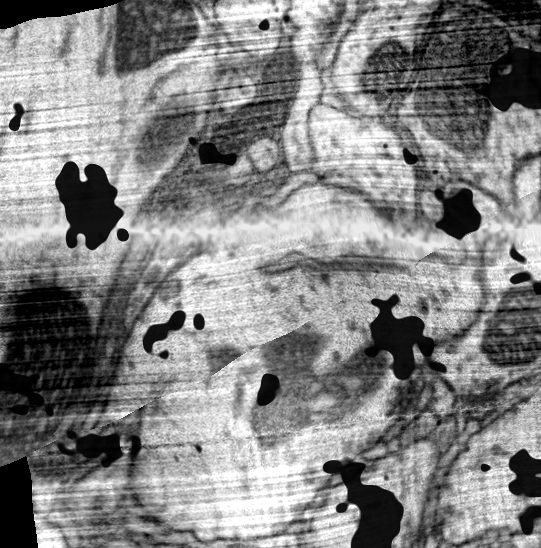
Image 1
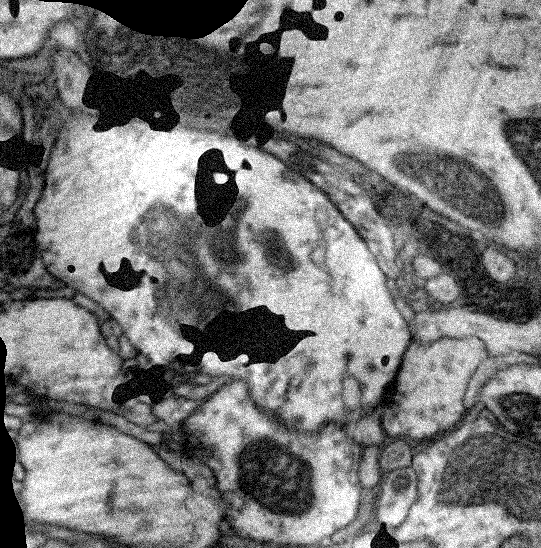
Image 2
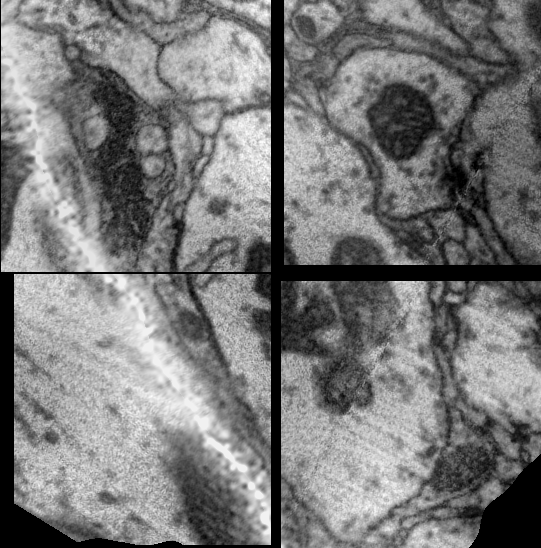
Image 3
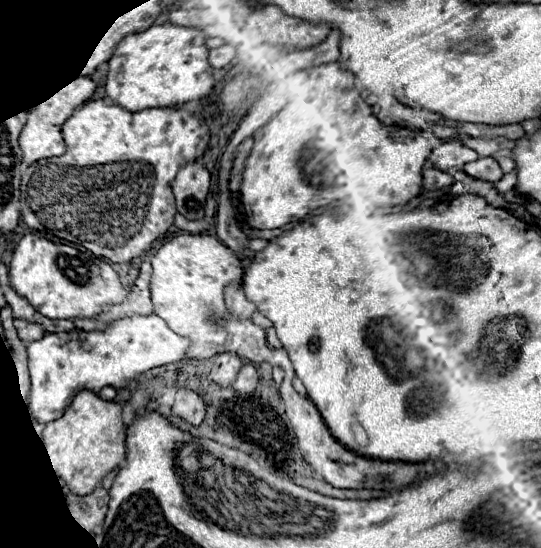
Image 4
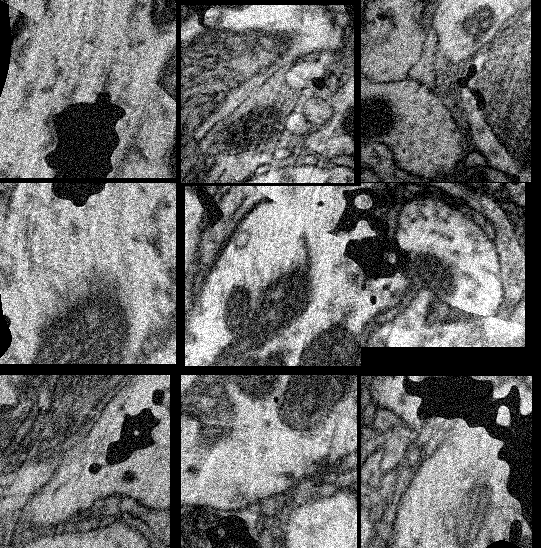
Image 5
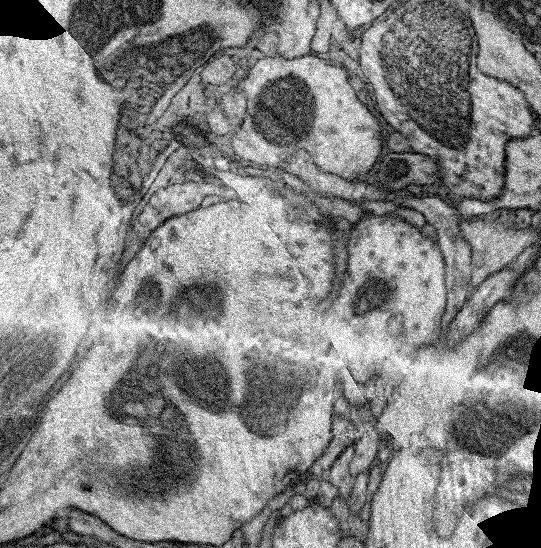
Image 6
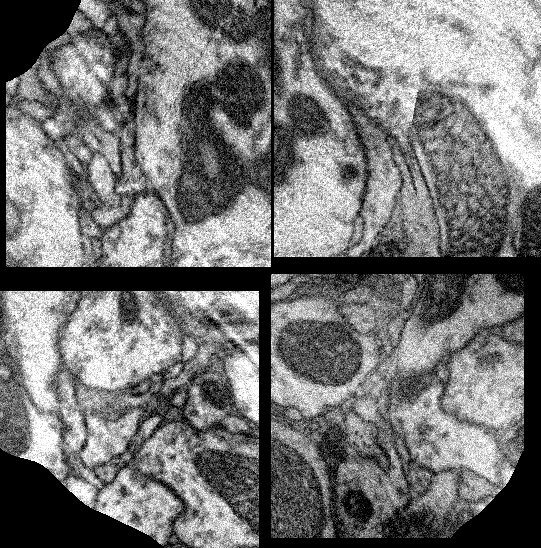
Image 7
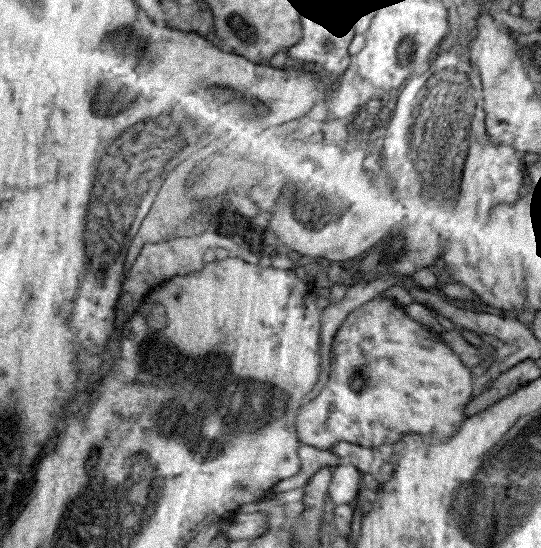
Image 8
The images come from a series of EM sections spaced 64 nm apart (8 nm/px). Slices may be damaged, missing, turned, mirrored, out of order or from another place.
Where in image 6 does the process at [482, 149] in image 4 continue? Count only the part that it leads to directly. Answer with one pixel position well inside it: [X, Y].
[360, 490]

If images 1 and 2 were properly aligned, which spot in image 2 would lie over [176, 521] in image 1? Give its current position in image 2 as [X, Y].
[56, 172]

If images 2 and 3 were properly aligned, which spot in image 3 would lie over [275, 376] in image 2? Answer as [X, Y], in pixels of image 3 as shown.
[351, 191]

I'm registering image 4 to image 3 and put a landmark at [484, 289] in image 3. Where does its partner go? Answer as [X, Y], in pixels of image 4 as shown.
[513, 155]

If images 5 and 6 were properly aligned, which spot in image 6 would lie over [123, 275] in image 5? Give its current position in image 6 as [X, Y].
[65, 276]

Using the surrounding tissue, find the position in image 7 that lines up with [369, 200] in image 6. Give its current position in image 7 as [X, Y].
[199, 362]

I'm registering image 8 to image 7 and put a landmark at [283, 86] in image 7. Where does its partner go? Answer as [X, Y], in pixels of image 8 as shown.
[151, 388]

